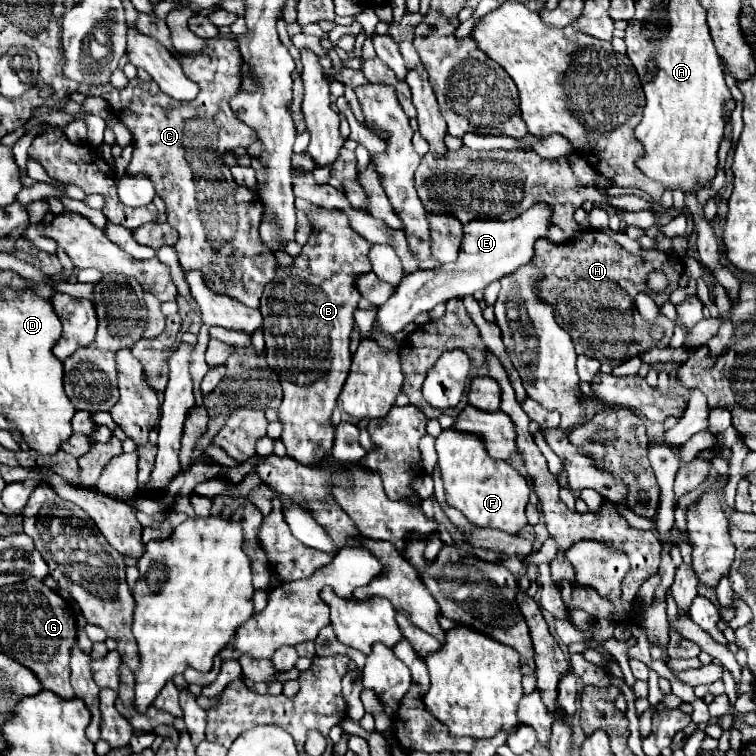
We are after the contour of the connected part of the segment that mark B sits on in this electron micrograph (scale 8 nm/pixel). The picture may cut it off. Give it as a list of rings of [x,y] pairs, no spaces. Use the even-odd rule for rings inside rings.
[[[318,208],[316,212],[308,214],[308,220],[310,224],[314,224],[312,238],[308,238],[308,242],[302,246],[302,252],[294,256],[292,266],[278,266],[276,278],[270,282],[270,286],[264,288],[260,300],[260,312],[264,316],[266,360],[268,366],[274,368],[274,372],[280,376],[280,384],[284,390],[284,400],[278,410],[278,416],[284,422],[284,432],[280,440],[284,442],[288,456],[304,466],[320,464],[320,460],[330,458],[330,450],[334,444],[334,428],[330,424],[330,414],[346,382],[352,358],[348,342],[354,328],[356,296],[360,296],[356,280],[358,276],[372,270],[372,264],[368,260],[370,244],[362,236],[356,236],[344,212]]]

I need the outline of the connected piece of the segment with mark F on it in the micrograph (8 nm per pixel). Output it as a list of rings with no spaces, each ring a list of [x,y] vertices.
[[[454,426],[442,430],[436,438],[438,464],[446,488],[446,500],[450,506],[462,510],[462,514],[478,528],[496,528],[508,534],[518,534],[526,524],[524,508],[528,504],[530,486],[528,480],[514,470],[508,462],[492,460],[484,448],[484,440],[472,432],[460,432]]]

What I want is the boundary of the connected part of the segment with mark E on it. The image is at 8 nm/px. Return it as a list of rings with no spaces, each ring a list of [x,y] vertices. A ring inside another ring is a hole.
[[[536,204],[514,220],[472,220],[464,226],[464,238],[460,246],[458,260],[432,270],[418,270],[402,278],[396,292],[390,296],[386,304],[378,308],[374,328],[370,330],[370,338],[374,334],[392,336],[400,332],[406,324],[414,322],[420,312],[430,312],[436,304],[448,302],[456,296],[470,296],[484,290],[490,282],[500,280],[500,276],[512,274],[516,268],[526,264],[534,256],[534,242],[538,238],[546,238],[548,226],[552,224],[552,212],[548,204]]]

